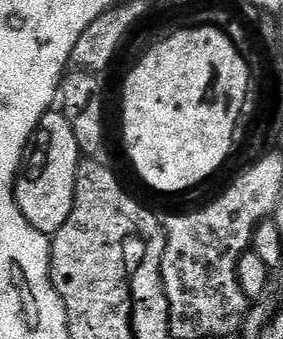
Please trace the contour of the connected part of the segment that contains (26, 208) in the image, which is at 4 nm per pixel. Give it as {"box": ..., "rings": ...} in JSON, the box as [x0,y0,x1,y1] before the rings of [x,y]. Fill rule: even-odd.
{"box":[16,135,81,236],"rings":[[[64,135],[68,147],[60,147],[60,139],[34,139],[33,147],[52,147],[52,155],[40,155],[36,163],[26,163],[23,171],[28,175],[28,183],[17,178],[16,200],[23,215],[39,232],[53,236],[69,220],[73,211],[73,199],[76,196],[76,179],[79,171],[81,152],[79,146],[72,143],[75,135]]]}

